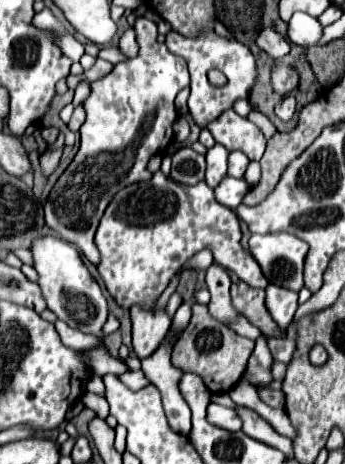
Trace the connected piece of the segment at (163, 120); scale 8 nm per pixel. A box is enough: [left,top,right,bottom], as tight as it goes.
[45,17,189,265]

